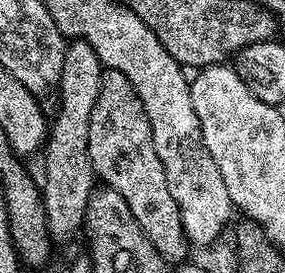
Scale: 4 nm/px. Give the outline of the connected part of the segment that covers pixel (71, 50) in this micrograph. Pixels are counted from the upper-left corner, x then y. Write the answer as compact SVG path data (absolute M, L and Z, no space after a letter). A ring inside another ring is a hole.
M84 39L73 40L63 50L62 76L57 86L62 96L60 117L53 119L48 127L48 138L44 144L48 185L41 189L47 233L58 245L68 242L77 231L79 234L83 230L88 201L96 190L94 166L88 153L88 125L92 121L92 109L96 109L103 70L96 50Z

